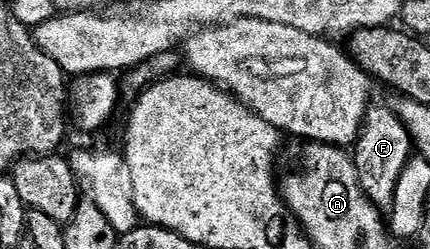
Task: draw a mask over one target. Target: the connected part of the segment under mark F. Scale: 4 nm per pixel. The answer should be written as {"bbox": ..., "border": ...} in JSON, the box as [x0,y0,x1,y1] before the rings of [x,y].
{"bbox":[352,104,412,210],"border":[[[377,104],[366,110],[366,118],[362,121],[362,131],[358,133],[352,155],[358,171],[358,181],[366,197],[379,210],[389,210],[394,207],[394,194],[400,174],[412,158],[412,141],[397,111],[393,107],[385,108],[384,105]]]}

